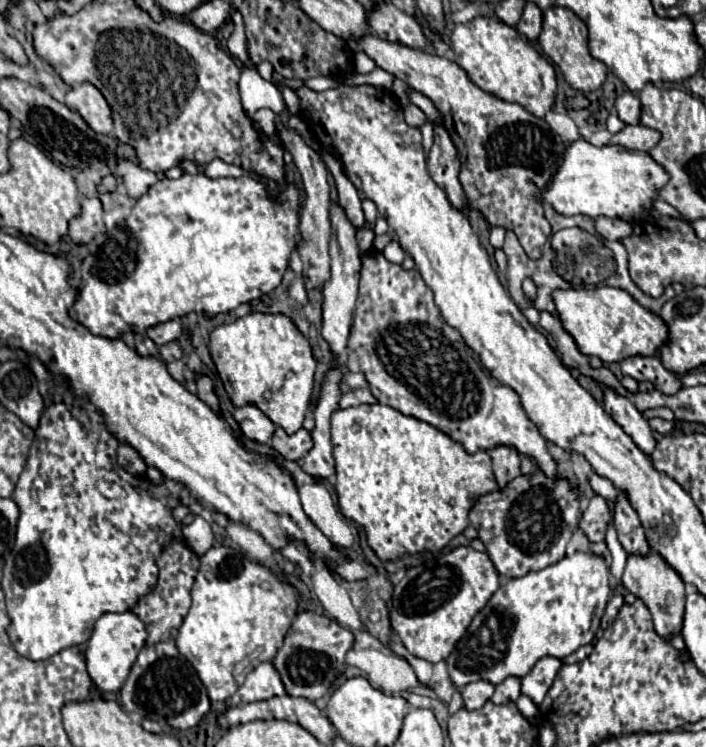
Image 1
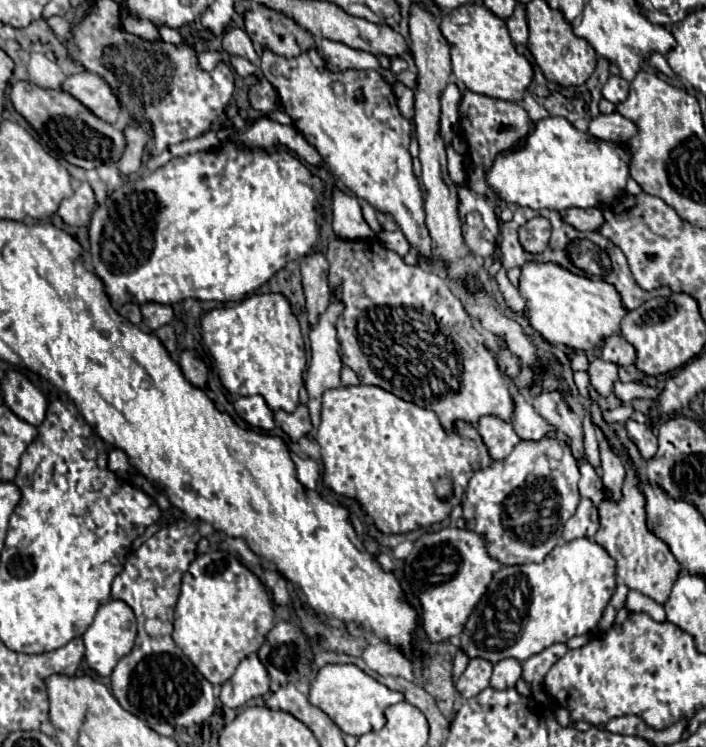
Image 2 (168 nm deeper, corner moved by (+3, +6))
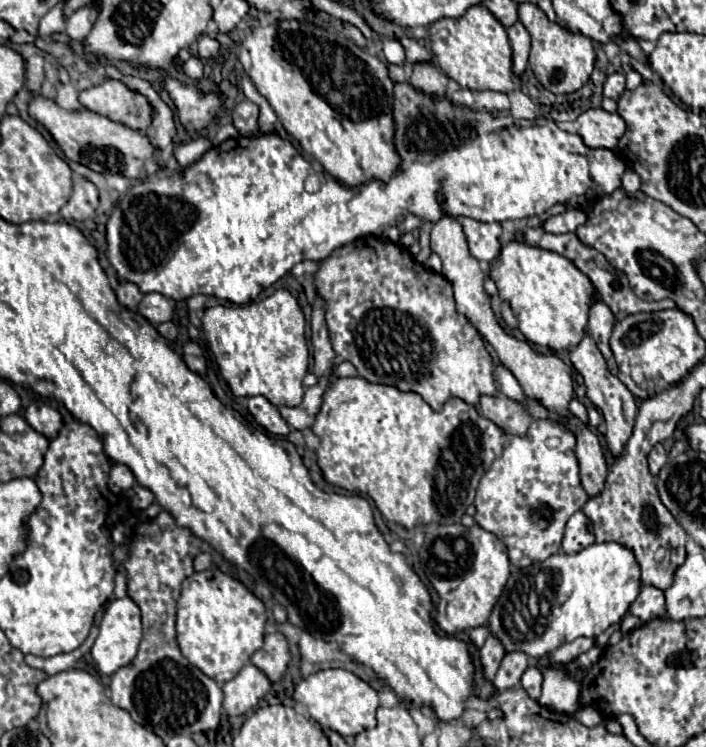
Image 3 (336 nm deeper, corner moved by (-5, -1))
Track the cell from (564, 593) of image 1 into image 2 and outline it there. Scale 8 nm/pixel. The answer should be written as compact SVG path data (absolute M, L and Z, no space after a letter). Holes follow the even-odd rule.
M576 538L572 542L556 546L540 564L502 566L494 574L486 594L470 614L464 632L460 636L460 648L470 658L480 656L490 660L492 664L504 658L516 658L524 662L556 642L568 642L572 636L590 634L598 626L604 608L614 594L614 588L616 588L616 560L600 544L590 542L588 538Z

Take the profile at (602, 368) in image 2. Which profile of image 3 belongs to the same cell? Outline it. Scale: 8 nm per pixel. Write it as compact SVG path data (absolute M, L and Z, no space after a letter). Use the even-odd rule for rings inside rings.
M586 335L584 341L576 349L570 351L570 361L572 361L572 367L584 377L588 399L602 411L602 415L606 419L606 433L604 433L606 449L610 451L610 455L614 459L618 459L624 453L624 447L626 447L626 443L632 435L632 429L634 429L634 421L636 421L636 413L638 413L634 395L628 391L628 387L618 377L614 377L610 373L606 359L598 351L596 341L590 335Z

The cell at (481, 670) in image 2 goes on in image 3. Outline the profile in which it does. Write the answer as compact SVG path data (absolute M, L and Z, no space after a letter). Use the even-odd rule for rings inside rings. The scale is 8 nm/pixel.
M488 635L484 647L480 649L480 663L482 663L482 673L488 681L494 681L494 675L500 667L500 661L504 657L504 649L500 649L500 641L496 641L492 635Z

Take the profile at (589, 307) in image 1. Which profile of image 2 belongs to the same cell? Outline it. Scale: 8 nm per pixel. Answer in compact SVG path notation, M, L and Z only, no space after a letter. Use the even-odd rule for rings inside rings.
M526 262L518 280L518 292L526 300L528 324L550 344L564 344L574 350L590 350L602 344L602 338L620 332L620 320L626 314L616 288L604 280L590 280L572 274L554 262Z

